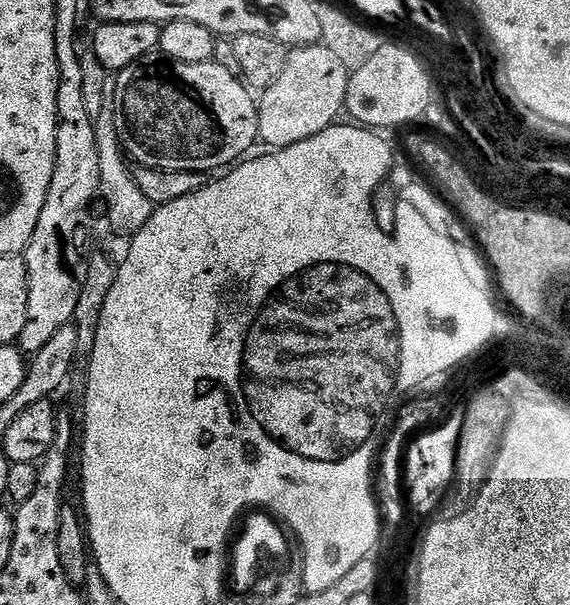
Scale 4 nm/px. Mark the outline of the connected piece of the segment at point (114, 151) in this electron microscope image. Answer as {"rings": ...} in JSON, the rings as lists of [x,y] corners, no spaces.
{"rings":[[[105,101],[102,111],[95,119],[95,137],[99,145],[99,177],[101,178],[100,198],[105,198],[105,207],[109,210],[109,227],[114,236],[132,237],[147,225],[155,210],[151,201],[147,201],[143,189],[133,176],[133,167],[127,160],[124,151],[121,150],[121,142],[115,129],[115,105],[112,101]]]}

